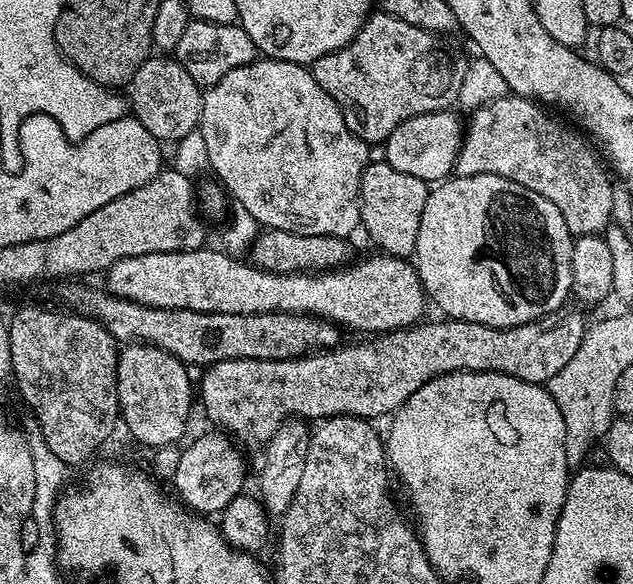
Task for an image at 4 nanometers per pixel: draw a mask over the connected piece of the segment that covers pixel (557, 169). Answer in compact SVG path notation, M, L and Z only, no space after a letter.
M513 95L501 97L473 110L464 129L454 173L460 177L500 175L504 179L512 179L512 183L520 183L520 187L528 187L528 191L544 195L548 203L556 206L564 215L564 223L568 223L568 231L575 238L602 235L612 224L611 174L592 148L591 142L581 132L575 131L569 124L561 125L556 118L549 117L545 112L549 113L539 102Z

